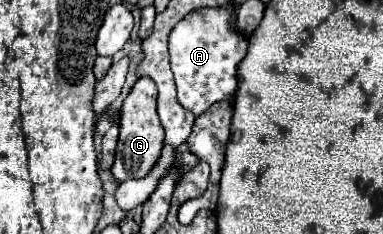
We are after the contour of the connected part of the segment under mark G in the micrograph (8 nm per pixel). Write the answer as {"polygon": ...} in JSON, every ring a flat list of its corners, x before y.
{"polygon":[[141,76,121,104,119,142,117,142,115,164,111,168,115,180,123,182,129,178,145,178,149,170,157,164,157,158,161,156,163,136,165,136,163,126,157,114,157,86,149,76]]}

